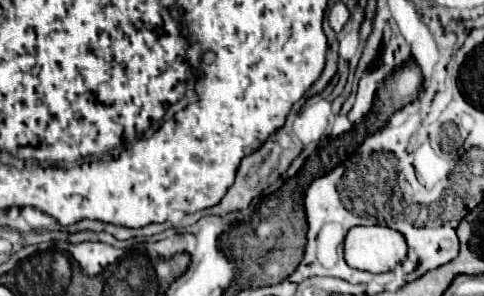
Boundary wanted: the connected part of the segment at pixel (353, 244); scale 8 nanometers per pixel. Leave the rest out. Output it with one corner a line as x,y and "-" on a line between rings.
356,226
344,242
344,258
350,268
372,274
390,272
406,258
406,240
388,226

